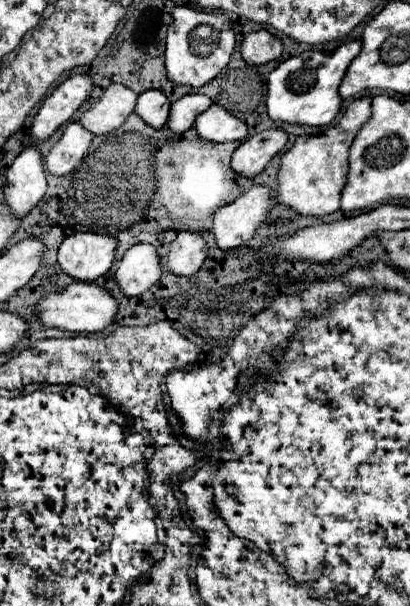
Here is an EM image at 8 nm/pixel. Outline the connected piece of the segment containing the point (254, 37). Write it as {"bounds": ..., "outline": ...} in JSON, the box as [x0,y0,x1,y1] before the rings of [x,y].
{"bounds":[241,30,283,64],"outline":[[[267,30],[251,32],[241,44],[241,56],[247,64],[267,64],[271,60],[279,60],[283,52],[283,44],[279,38],[269,34]]]}

